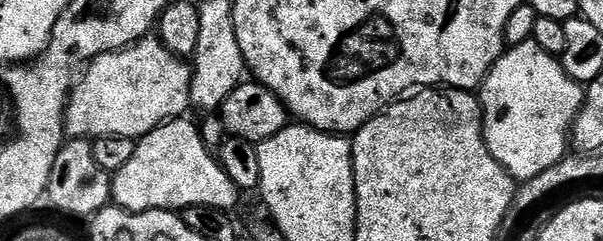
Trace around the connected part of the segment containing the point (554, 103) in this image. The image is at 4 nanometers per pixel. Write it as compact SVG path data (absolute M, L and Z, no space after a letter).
M533 39L502 51L479 88L481 131L485 134L485 144L491 157L503 165L514 181L539 177L539 173L560 163L566 158L565 146L570 146L573 123L577 120L581 106L585 104L585 92L586 88L576 83L563 69L560 58L539 49Z

